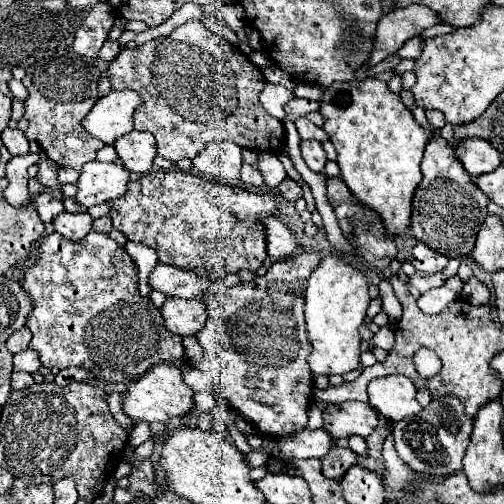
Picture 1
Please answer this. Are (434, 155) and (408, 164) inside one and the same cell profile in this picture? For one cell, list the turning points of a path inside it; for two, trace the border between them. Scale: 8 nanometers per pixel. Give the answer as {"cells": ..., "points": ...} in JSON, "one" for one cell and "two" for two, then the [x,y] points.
{"cells":"two","points":[[409,229],[413,198],[423,177],[421,162],[429,141]]}

